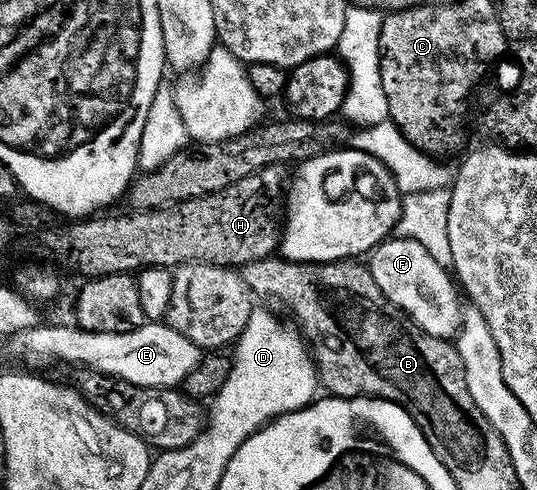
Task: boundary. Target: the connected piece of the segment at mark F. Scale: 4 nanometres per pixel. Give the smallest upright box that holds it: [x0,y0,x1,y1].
[368,237,464,340]

